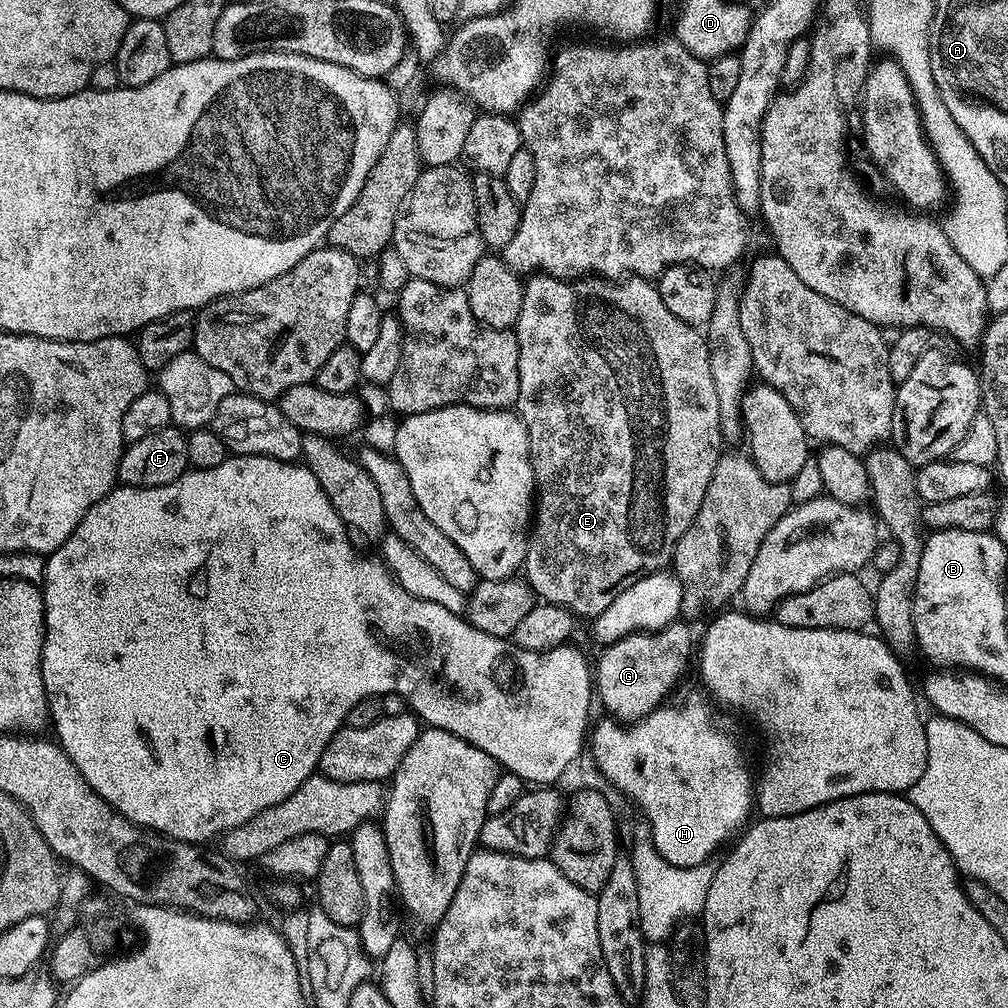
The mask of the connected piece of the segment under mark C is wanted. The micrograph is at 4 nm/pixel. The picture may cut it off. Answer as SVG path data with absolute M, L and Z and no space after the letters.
M232 454L218 466L192 468L166 486L150 486L149 488L117 486L106 494L106 498L94 502L94 506L90 506L90 510L86 510L82 522L78 522L78 526L74 526L74 534L70 534L70 538L66 538L66 542L62 542L62 546L58 546L58 550L54 550L47 557L44 565L44 579L42 581L44 645L42 646L40 665L42 666L42 682L48 699L50 724L53 729L56 727L57 737L55 736L55 739L64 753L72 759L74 766L78 766L82 778L86 778L88 785L115 812L120 812L127 820L140 825L142 828L147 828L161 836L171 836L173 840L185 840L187 844L203 845L208 842L204 840L212 840L215 836L216 839L223 837L224 833L230 831L234 826L242 826L242 822L254 818L254 814L290 798L290 794L294 794L294 790L298 790L298 786L302 786L302 782L310 779L319 769L322 750L326 750L333 734L338 729L345 727L350 710L354 710L357 702L362 702L362 698L370 698L371 696L384 698L387 697L387 692L397 692L409 704L405 705L427 727L441 728L474 746L478 746L478 750L486 750L486 754L490 754L501 769L518 774L529 785L555 785L556 779L562 774L562 770L580 757L586 748L584 731L587 730L588 732L590 728L590 725L588 726L588 711L592 708L592 700L594 704L594 674L590 669L590 664L584 661L584 656L578 649L563 646L548 649L545 652L535 652L534 650L517 647L511 639L482 634L482 630L475 628L464 616L446 610L446 606L438 606L438 602L426 602L422 598L414 598L414 594L406 594L406 590L402 590L399 582L392 577L392 573L388 571L388 567L385 566L383 560L375 555L372 555L373 557L359 556L352 549L348 536L350 537L350 532L344 519L334 510L330 498L326 498L326 490L322 490L322 486L318 486L318 478L314 478L311 470L303 463L275 460L269 456L237 456Z

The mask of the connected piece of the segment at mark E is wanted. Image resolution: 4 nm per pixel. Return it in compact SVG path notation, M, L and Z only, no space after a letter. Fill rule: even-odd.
M543 274L529 280L532 281L524 284L522 310L514 325L520 375L520 389L514 408L526 426L528 457L532 473L536 475L534 523L530 528L522 576L541 601L569 609L580 618L595 618L606 610L606 606L610 606L610 602L614 602L614 598L618 598L618 594L630 590L634 582L671 565L678 538L682 538L694 522L698 506L702 506L702 498L706 498L714 466L722 455L718 390L714 390L714 374L710 374L707 339L701 329L690 327L682 322L682 318L674 318L674 314L666 310L666 302L662 302L655 283L644 278L628 278L616 283L600 278L569 282Z

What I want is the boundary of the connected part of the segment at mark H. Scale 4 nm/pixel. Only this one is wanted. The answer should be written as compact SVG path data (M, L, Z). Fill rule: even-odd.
M692 704L689 708L668 708L661 706L655 712L651 712L644 720L639 720L633 725L625 726L611 718L604 718L600 726L593 729L590 738L590 754L596 759L598 767L608 781L622 792L629 801L634 800L644 811L644 816L648 819L648 824L652 827L650 839L652 844L664 858L679 868L693 868L698 864L705 863L709 859L708 855L715 850L719 844L724 843L740 827L744 819L748 816L748 811L754 808L754 776L748 773L748 768L744 765L744 760L740 757L740 752L736 749L736 744L724 732L719 732L712 725L712 720L708 717L708 712L700 704Z

